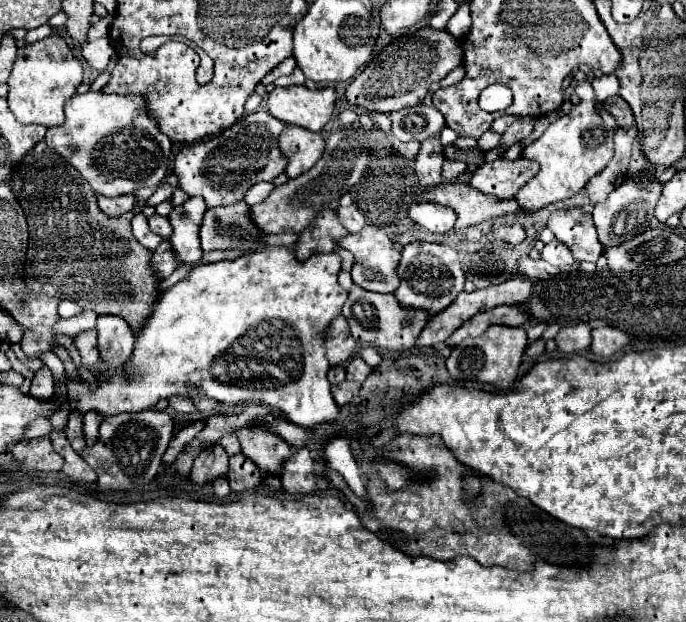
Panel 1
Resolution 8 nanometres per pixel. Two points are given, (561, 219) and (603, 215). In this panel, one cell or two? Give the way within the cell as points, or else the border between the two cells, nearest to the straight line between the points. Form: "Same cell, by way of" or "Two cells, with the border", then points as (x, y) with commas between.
Two cells, with the border (590, 211), (591, 217), (593, 218), (594, 224), (596, 225), (599, 241), (603, 244), (603, 247)

